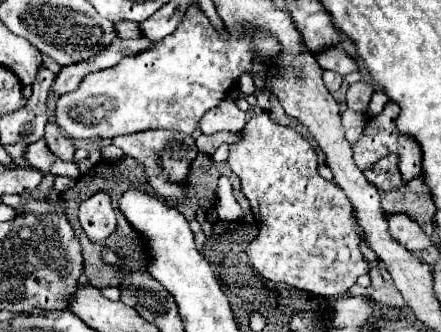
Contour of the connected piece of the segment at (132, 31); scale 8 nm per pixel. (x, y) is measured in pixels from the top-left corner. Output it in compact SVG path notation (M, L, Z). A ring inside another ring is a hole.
M124 20L124 22L118 22L116 28L118 28L118 34L120 34L122 38L140 38L140 36L142 36L138 22L126 22L126 20Z

